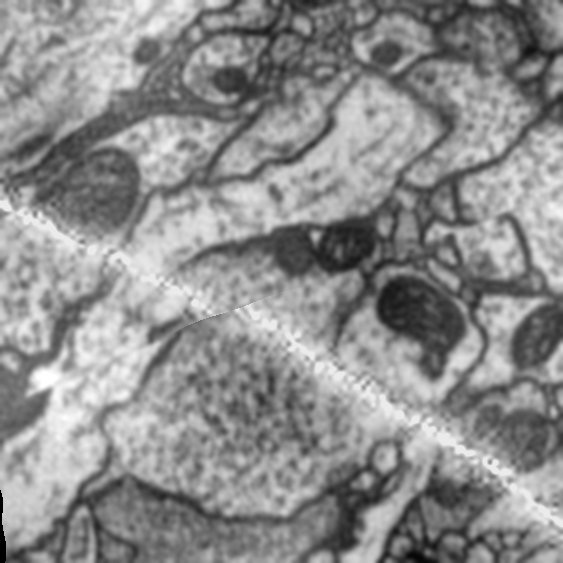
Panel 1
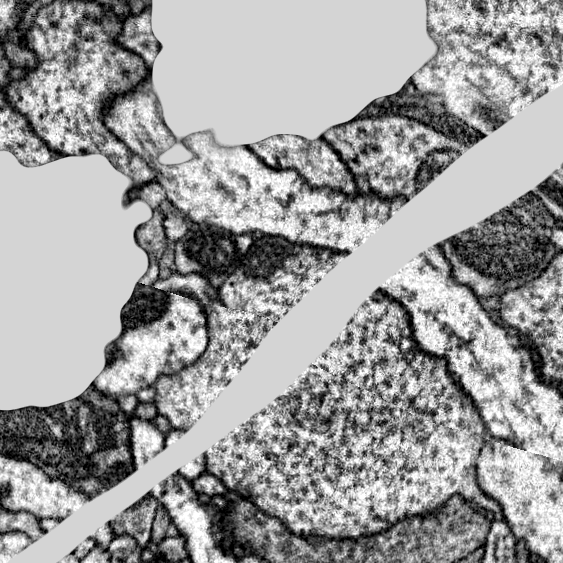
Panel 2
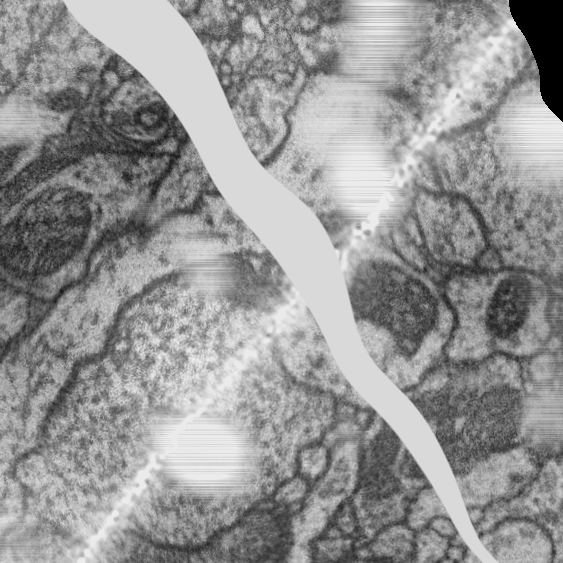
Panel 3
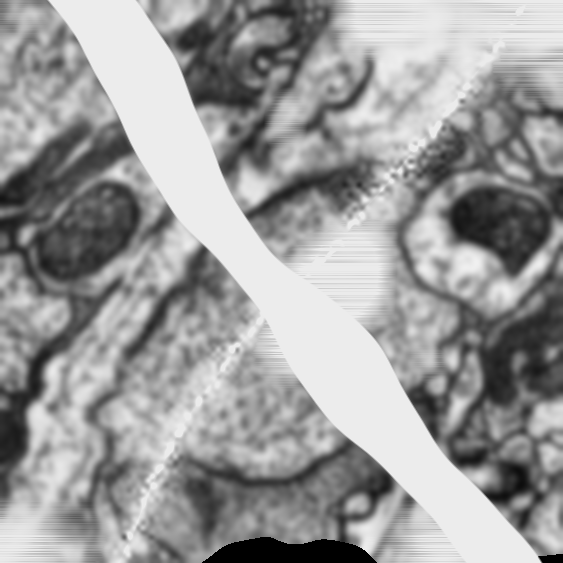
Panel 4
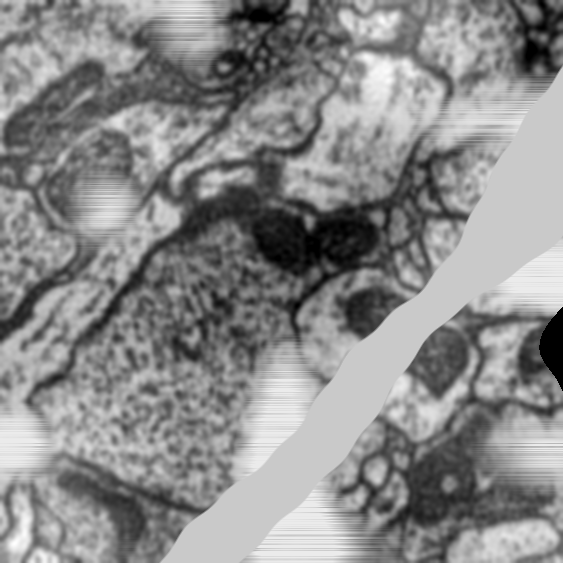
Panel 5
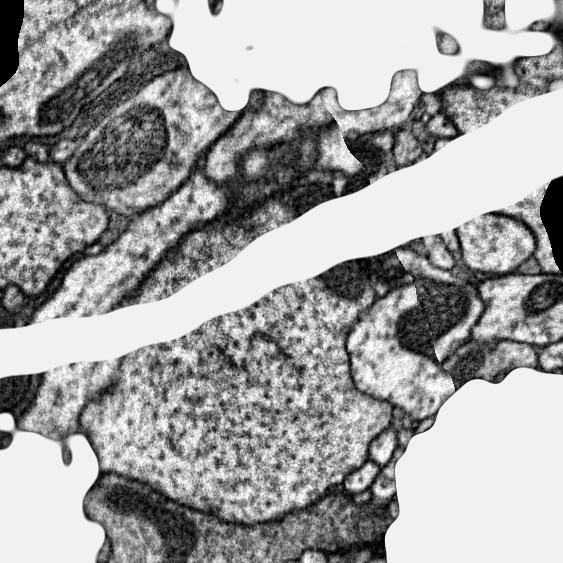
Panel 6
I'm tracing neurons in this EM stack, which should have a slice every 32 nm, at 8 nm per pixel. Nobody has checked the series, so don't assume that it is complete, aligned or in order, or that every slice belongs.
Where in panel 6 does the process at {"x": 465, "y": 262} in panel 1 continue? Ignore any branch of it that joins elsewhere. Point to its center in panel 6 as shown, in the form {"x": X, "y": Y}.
{"x": 497, "y": 245}

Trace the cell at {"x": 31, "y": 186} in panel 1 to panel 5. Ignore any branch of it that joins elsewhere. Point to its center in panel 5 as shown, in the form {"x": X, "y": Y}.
{"x": 32, "y": 174}

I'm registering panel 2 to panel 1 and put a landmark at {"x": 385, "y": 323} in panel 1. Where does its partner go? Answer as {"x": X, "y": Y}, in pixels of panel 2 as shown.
{"x": 159, "y": 316}

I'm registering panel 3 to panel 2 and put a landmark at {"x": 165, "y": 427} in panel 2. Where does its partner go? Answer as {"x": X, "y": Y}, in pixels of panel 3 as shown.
{"x": 326, "y": 443}

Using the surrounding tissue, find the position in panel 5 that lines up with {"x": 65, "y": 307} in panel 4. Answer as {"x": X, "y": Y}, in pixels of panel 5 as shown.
{"x": 72, "y": 243}

